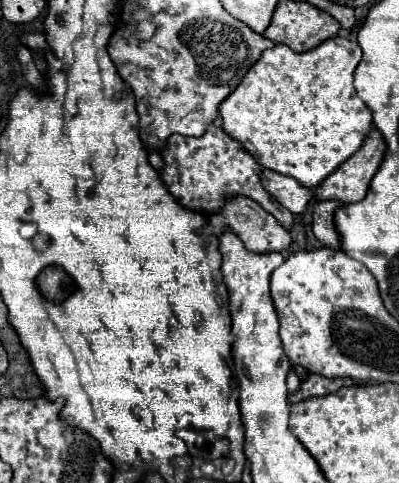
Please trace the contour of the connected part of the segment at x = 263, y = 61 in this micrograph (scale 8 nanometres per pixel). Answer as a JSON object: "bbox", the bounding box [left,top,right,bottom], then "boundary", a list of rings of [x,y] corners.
{"bbox":[222,36,372,188],"boundary":[[[340,36],[302,54],[276,44],[262,54],[240,86],[222,102],[222,128],[242,142],[264,168],[316,188],[362,146],[372,130],[372,114],[352,84],[360,60],[358,42]]]}

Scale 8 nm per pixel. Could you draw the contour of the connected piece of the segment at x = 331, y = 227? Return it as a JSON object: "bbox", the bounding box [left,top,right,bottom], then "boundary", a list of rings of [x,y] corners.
{"bbox":[312,200,342,250],"boundary":[[[324,200],[314,206],[314,220],[312,220],[312,232],[314,236],[328,248],[340,250],[340,238],[334,224],[334,212],[342,206],[338,200]]]}

